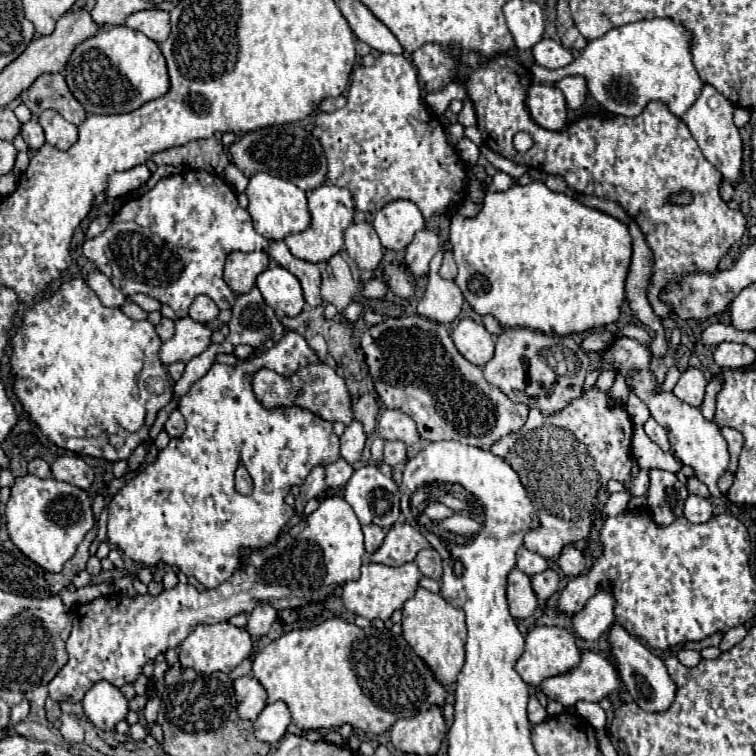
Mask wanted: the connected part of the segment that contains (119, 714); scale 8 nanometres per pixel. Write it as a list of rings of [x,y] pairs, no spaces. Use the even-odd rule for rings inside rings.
[[[98,681],[82,699],[84,715],[100,731],[114,731],[116,723],[128,715],[128,699],[108,681]]]

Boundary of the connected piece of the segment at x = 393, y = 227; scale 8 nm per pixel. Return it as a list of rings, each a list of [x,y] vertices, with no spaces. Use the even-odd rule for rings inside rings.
[[[392,201],[374,213],[374,229],[386,249],[402,251],[416,231],[426,229],[420,209],[412,201]]]

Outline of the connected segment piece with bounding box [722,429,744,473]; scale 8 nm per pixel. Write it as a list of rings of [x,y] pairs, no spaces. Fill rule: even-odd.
[[[722,429],[722,435],[727,441],[730,454],[728,470],[734,473],[738,469],[738,457],[740,457],[740,451],[742,451],[742,445],[744,445],[744,437],[736,429]]]

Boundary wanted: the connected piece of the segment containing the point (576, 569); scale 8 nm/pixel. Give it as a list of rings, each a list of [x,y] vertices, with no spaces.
[[[566,547],[566,549],[564,549],[564,553],[562,553],[560,559],[558,559],[558,565],[560,565],[560,569],[562,569],[566,575],[570,575],[570,577],[578,577],[578,575],[586,573],[584,555],[582,555],[582,551],[578,551],[578,549],[574,549],[574,547]]]

